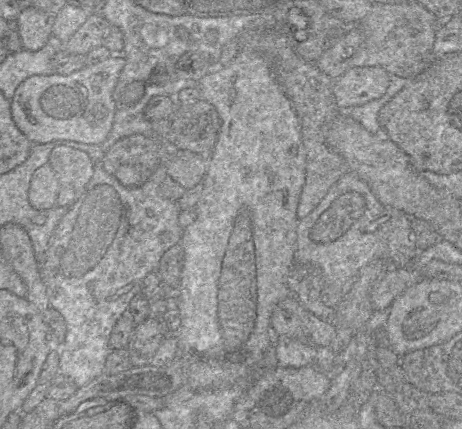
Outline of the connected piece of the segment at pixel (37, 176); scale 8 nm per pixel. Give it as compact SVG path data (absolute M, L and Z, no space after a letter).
M46 163L37 168L32 175L28 191L28 200L37 210L47 210L58 206L59 181L51 168Z

